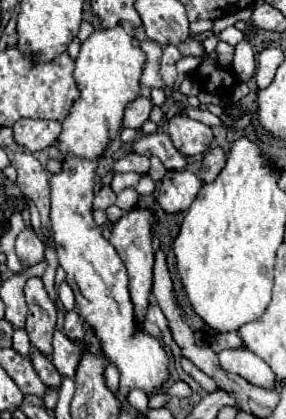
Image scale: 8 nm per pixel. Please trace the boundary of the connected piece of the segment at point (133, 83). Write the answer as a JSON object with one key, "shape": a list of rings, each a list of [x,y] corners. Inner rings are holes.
{"shape":[[[122,25],[98,29],[82,43],[74,69],[80,97],[72,103],[68,117],[62,123],[58,139],[58,149],[64,155],[62,169],[50,175],[50,221],[58,263],[66,271],[66,283],[78,295],[76,305],[80,307],[84,323],[88,323],[98,337],[108,361],[120,371],[118,391],[124,397],[128,397],[130,389],[140,389],[152,395],[170,377],[170,357],[162,343],[156,337],[150,337],[150,333],[136,321],[126,267],[92,217],[96,165],[122,127],[124,107],[138,97],[144,59],[146,55],[132,45],[132,35]],[[100,125],[106,125],[110,139],[100,139]]]}

